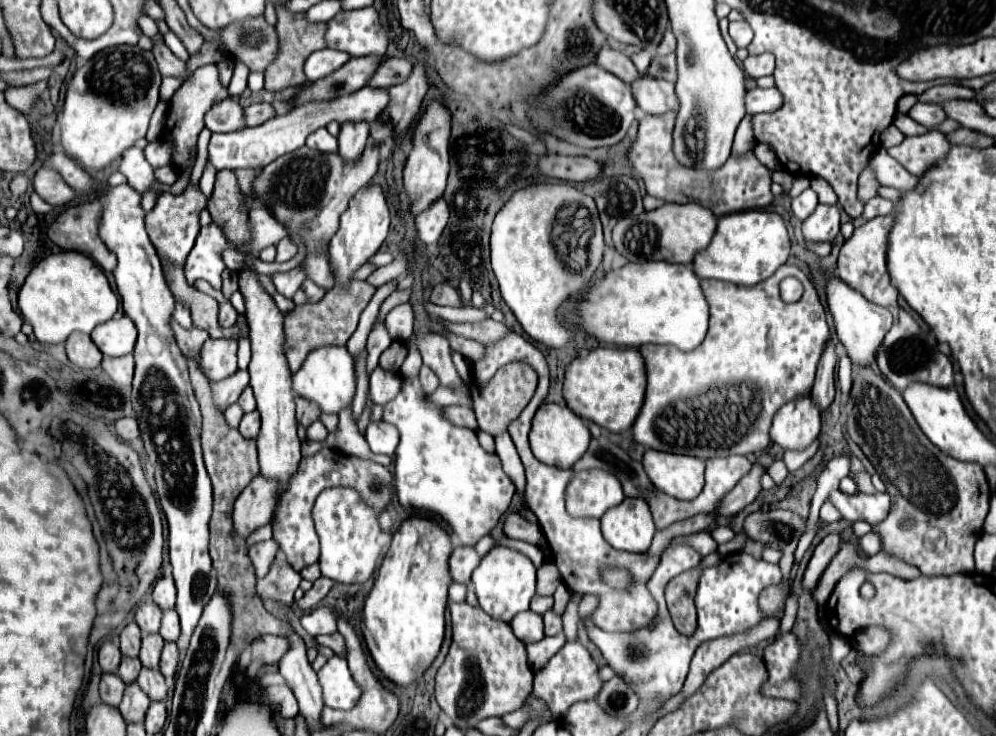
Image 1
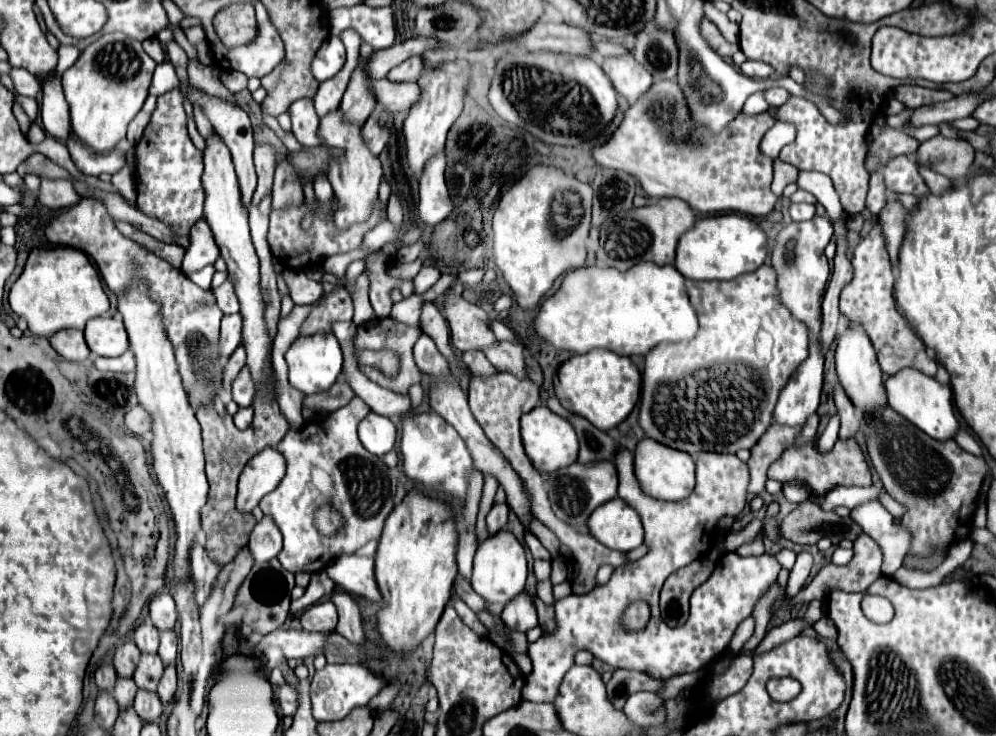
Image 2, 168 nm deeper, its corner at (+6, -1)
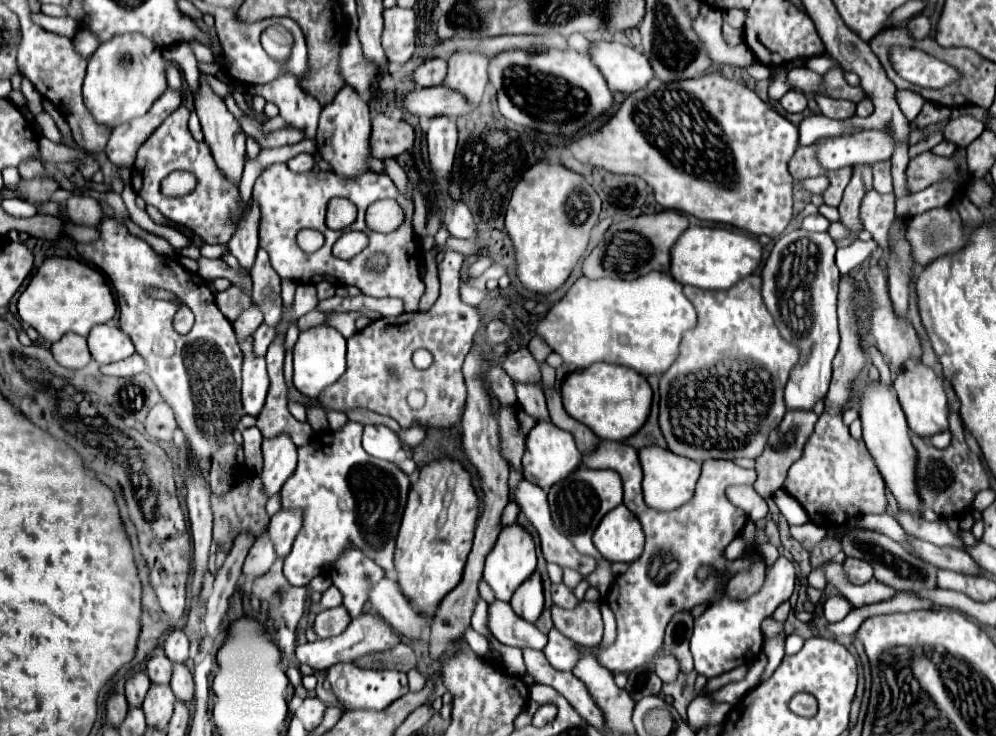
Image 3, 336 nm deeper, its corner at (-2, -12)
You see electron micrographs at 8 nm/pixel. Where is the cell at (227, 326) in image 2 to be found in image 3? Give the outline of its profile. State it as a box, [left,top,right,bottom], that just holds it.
[233,304,263,340]

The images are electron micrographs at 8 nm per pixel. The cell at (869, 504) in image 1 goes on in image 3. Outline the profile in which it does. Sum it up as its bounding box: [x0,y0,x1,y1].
[907,538,979,574]

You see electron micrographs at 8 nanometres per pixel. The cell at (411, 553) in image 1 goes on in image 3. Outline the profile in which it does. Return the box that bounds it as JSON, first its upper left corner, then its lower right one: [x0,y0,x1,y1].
[395,458,479,618]

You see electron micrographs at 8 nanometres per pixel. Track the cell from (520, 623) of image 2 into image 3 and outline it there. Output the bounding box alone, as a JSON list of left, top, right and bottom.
[511,572,543,624]

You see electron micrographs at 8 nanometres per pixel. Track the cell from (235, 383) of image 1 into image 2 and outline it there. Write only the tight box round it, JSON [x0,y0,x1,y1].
[223,343,247,391]

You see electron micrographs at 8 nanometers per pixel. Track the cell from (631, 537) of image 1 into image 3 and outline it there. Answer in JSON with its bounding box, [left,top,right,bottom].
[593,504,645,562]

